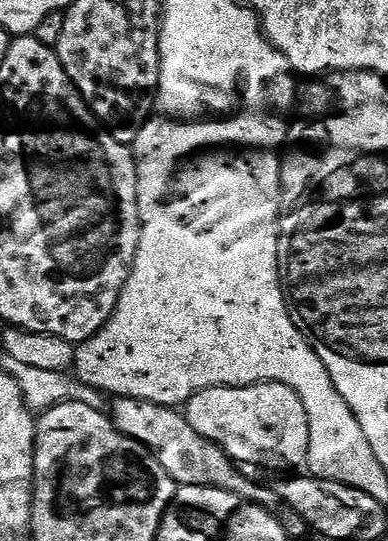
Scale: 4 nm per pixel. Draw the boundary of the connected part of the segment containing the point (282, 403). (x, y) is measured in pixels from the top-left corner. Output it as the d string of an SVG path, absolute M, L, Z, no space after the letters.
M260 383L240 387L212 387L191 397L184 406L188 423L204 439L216 444L234 463L243 461L246 465L267 465L270 469L290 469L302 465L308 455L308 415L304 403L292 387L284 383Z

